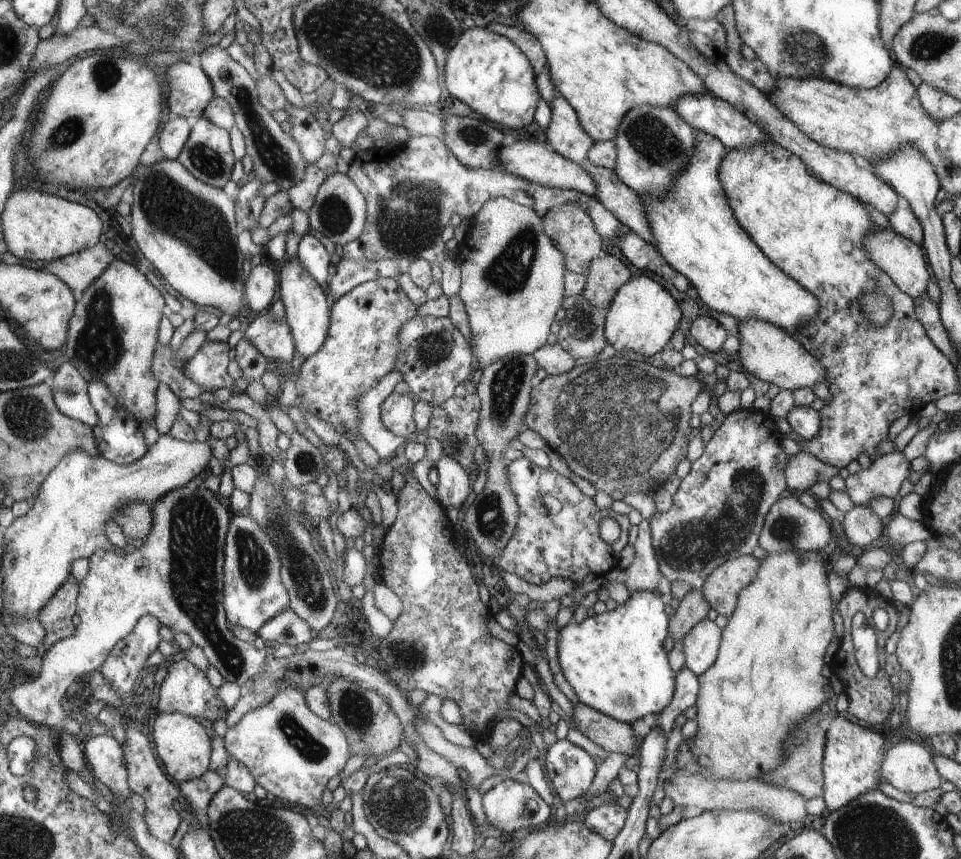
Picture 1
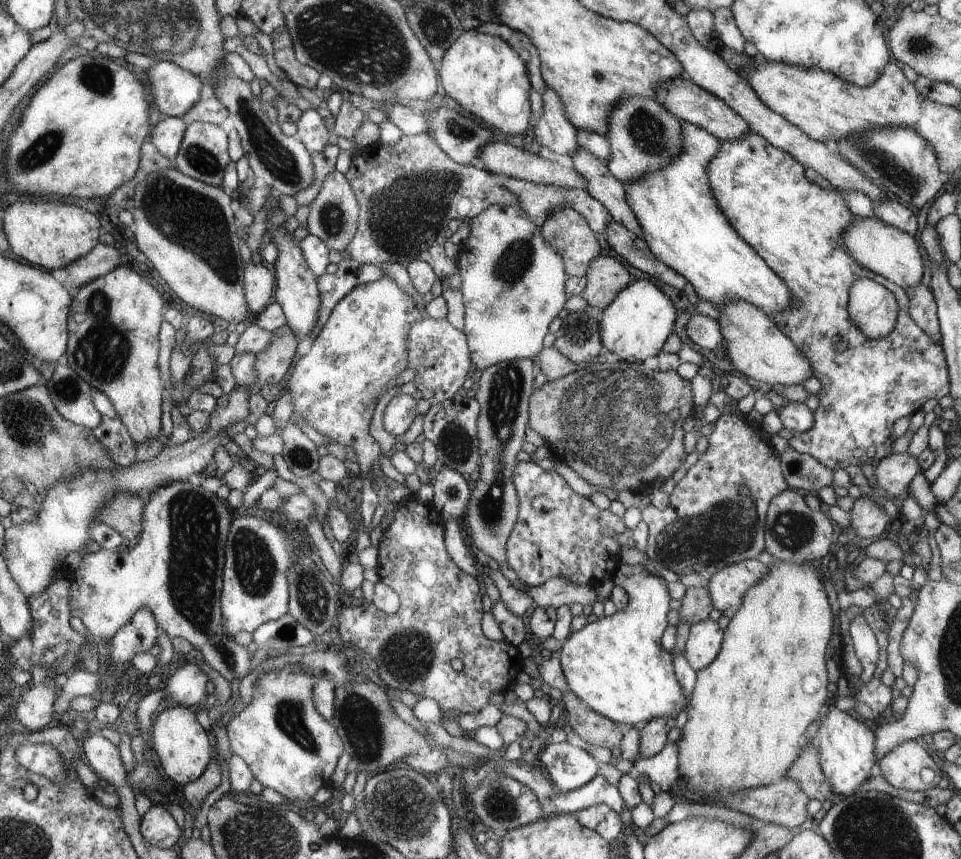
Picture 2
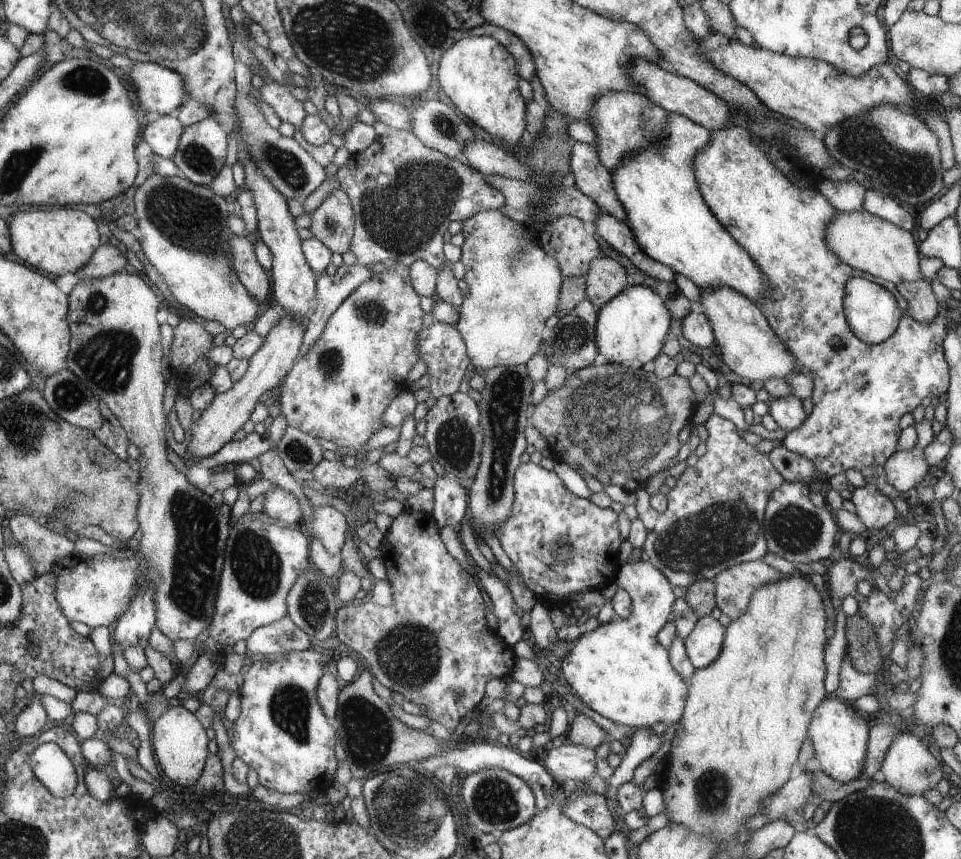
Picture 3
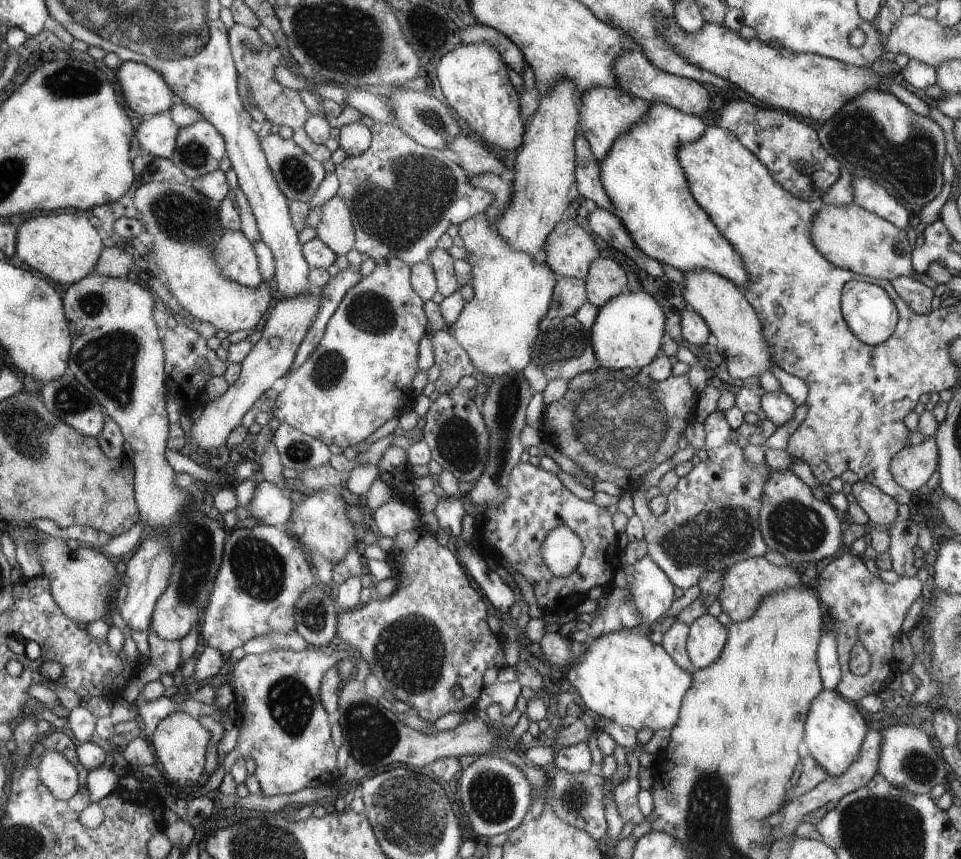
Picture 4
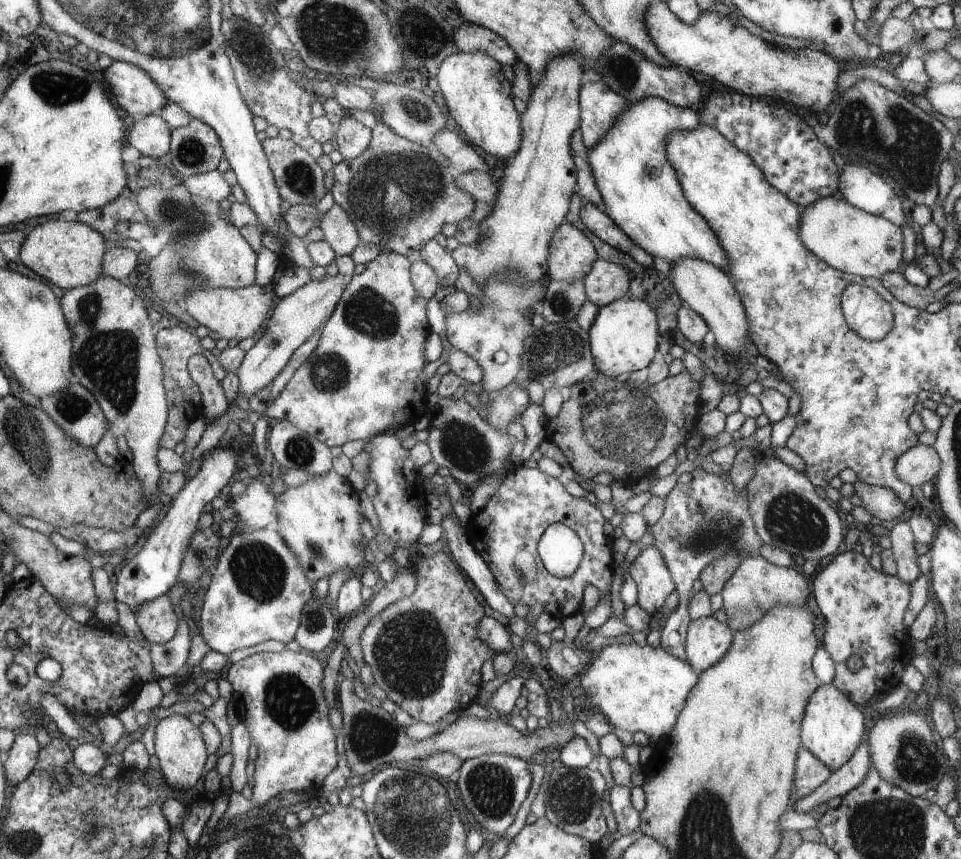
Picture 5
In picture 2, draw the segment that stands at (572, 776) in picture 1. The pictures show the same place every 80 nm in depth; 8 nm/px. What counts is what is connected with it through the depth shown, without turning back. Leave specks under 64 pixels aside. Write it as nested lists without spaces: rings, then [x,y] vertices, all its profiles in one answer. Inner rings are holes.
[[[572,740],[548,744],[537,764],[548,772],[547,778],[562,795],[583,787],[600,774],[600,762]]]

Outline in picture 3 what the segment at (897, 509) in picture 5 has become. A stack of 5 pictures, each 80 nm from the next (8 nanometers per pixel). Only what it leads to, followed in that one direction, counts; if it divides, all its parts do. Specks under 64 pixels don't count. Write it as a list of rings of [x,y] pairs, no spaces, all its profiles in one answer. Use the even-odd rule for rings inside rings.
[[[870,486],[856,488],[851,502],[856,506],[858,519],[875,534],[881,534],[888,524],[900,516],[892,500]]]

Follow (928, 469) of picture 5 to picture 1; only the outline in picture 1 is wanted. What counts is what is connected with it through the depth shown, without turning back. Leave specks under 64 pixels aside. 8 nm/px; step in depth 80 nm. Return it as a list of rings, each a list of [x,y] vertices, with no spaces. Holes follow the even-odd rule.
[[[902,452],[882,455],[872,461],[868,469],[861,469],[850,474],[846,481],[846,493],[854,506],[868,506],[870,501],[881,496],[894,498],[900,490],[904,480],[910,476],[911,462],[904,458]]]

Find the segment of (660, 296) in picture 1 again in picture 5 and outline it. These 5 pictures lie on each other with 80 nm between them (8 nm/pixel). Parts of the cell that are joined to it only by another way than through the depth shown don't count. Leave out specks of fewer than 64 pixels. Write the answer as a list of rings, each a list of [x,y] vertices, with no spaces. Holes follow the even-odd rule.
[[[623,297],[599,308],[598,315],[588,331],[589,344],[597,372],[617,378],[625,373],[634,373],[650,366],[658,353],[659,318],[646,300]]]

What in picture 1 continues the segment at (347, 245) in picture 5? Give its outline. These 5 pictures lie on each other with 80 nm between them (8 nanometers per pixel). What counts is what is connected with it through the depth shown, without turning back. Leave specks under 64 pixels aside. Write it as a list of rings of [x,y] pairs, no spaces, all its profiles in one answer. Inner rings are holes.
[[[335,173],[328,176],[320,186],[319,193],[312,206],[309,217],[309,229],[320,232],[334,245],[344,247],[348,242],[356,241],[363,235],[368,220],[367,198],[347,174]]]

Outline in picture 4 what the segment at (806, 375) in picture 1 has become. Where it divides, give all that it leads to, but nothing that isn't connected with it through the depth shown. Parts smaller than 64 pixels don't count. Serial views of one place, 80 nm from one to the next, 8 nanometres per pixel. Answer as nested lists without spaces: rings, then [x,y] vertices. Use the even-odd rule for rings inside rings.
[[[714,272],[684,273],[684,284],[681,284],[682,296],[687,307],[698,312],[708,326],[713,337],[712,342],[717,354],[722,356],[728,374],[732,378],[747,379],[752,376],[761,376],[773,366],[778,366],[768,350],[764,340],[762,324],[754,312],[754,308],[746,301],[746,296],[728,278],[714,274]]]

